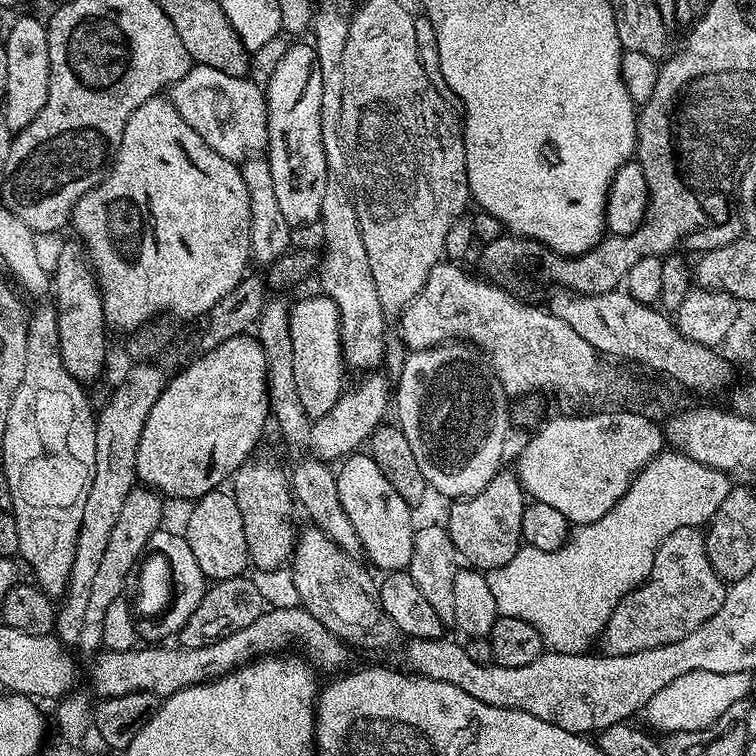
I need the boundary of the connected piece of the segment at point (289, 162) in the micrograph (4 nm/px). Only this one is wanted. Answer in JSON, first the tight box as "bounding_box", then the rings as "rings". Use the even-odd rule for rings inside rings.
{"bounding_box":[266,42,326,226],"rings":[[[292,42],[292,45],[280,56],[280,61],[272,68],[272,77],[266,83],[268,97],[268,147],[266,159],[270,174],[274,178],[274,191],[278,197],[278,206],[286,214],[286,222],[293,226],[299,224],[315,225],[326,194],[326,150],[322,146],[322,70],[316,57],[315,47],[311,43]]]}

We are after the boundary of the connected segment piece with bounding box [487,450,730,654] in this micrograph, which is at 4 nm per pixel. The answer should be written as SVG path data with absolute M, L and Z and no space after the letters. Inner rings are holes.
M665 450L655 456L647 466L632 479L626 494L600 520L581 524L569 535L562 547L553 552L541 548L521 546L506 566L498 566L487 573L490 590L499 615L522 618L530 622L542 638L545 649L562 654L584 654L592 643L601 639L608 627L610 614L620 604L620 599L638 584L652 575L654 554L658 546L674 530L704 526L722 506L730 487L727 472L715 472L710 466L675 450Z

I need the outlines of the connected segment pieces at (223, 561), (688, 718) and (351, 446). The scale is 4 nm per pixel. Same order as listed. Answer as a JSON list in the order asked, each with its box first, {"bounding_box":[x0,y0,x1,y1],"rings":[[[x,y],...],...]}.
[{"bounding_box":[182,490,250,582],"rings":[[[228,490],[208,492],[189,508],[192,509],[182,527],[182,535],[198,561],[198,570],[202,570],[205,581],[215,582],[245,575],[249,571],[250,561],[246,530],[242,526],[242,510],[238,510],[235,495]]]},{"bounding_box":[646,670,753,733],"rings":[[[694,670],[690,674],[682,674],[670,682],[670,686],[662,686],[654,698],[650,698],[646,709],[648,720],[662,728],[663,733],[693,732],[708,728],[734,702],[748,700],[748,691],[752,688],[753,677],[747,672],[735,672],[734,674],[716,674],[710,670]]]},{"bounding_box":[310,374,390,462],"rings":[[[368,374],[363,377],[357,388],[349,387],[340,393],[338,402],[322,418],[312,420],[310,430],[311,455],[315,459],[325,462],[343,461],[345,458],[363,449],[368,439],[374,434],[374,430],[382,423],[385,423],[387,414],[390,412],[390,380],[387,375]]]}]

